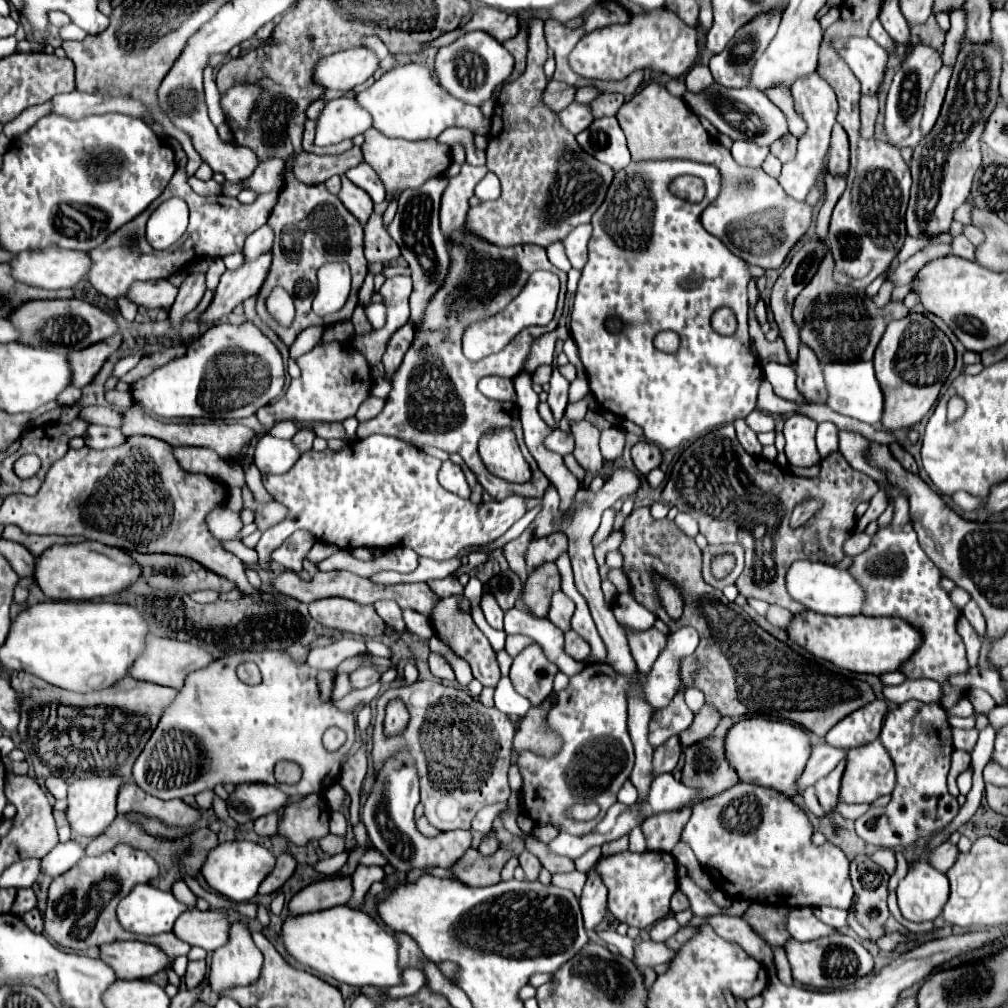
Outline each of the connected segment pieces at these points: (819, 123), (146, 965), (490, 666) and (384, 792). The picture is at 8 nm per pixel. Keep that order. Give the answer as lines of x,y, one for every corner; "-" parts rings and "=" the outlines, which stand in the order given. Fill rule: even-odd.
809,74
805,78
799,78
793,84
793,104
795,104
795,112
807,122
807,130
805,134
799,138
799,150
795,160
783,164
783,172
779,176
779,184
783,186
783,190
797,198
797,200
805,200
807,192
817,186
817,176
821,172
821,162
827,154
829,148
829,138
831,138
831,128
835,124
835,116
837,116
837,98
833,88
819,76
819,74
=
109,942
109,944
103,944
103,946
99,946
99,958
115,970
115,976
119,980
145,980
169,964
169,958
165,956
163,950
159,950
157,946
151,946
151,944
143,944
143,942
=
449,596
449,598
441,598
435,606
435,614
431,614
431,626
435,628
437,636
449,644
449,648
465,658
471,668
473,668
473,676
483,684
483,686
491,686
495,688
501,674
499,674
499,664
497,664
497,658
495,658
495,650
491,648
489,640
485,638
485,634
475,626
475,622
471,620
471,614
463,614
463,610
459,610
459,598
461,596
=
399,752
395,758
387,760
379,776
375,778
373,790
363,806
363,824
371,838
371,844
389,860
397,872
425,870
425,868
453,868
453,864
471,848
469,830
451,830
439,832
435,838
423,836
413,818
413,810
419,802
419,778
413,768
409,752

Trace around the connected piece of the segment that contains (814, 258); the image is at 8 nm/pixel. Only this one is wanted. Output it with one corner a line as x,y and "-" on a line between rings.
815,238
805,240
805,242
801,244
801,248
795,252
795,256
791,258
789,266
787,266
787,268
781,272
781,276
777,278
777,282
775,282
775,286
773,286
773,292
771,292
771,302
769,302
769,306
771,306
771,312
773,312
775,322
777,322
777,326
779,326
779,336
785,340
785,346
787,346
787,354
789,354
791,364
797,362
797,348
799,348
799,328
795,326
795,320
793,320
793,316
791,316
793,302
795,302
797,294
799,294
799,292
807,286
807,282
813,278
813,274
815,274
815,270
819,268
823,256
825,256
825,244
823,244
823,242
819,242
819,240
815,240

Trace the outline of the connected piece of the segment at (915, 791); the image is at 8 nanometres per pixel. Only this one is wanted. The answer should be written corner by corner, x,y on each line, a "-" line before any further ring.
905,702
887,712
879,740
895,764
895,790
887,806
869,808
859,816
855,820
855,830
859,838
879,848
909,846
945,828
959,812
957,800
947,790
947,772
953,754
953,734
947,712
941,704

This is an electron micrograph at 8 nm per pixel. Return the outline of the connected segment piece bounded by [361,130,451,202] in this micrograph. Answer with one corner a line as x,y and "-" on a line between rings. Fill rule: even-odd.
367,130
365,134
365,142
361,146
365,162
379,174
381,182
385,184
387,190
387,198
393,202
397,198
399,192
407,190
407,188
419,188
423,186
427,180
443,176
451,164
451,146
441,144
439,140
427,138
427,140
419,140
419,142
411,142
411,140
389,140
387,136
375,132
375,130

